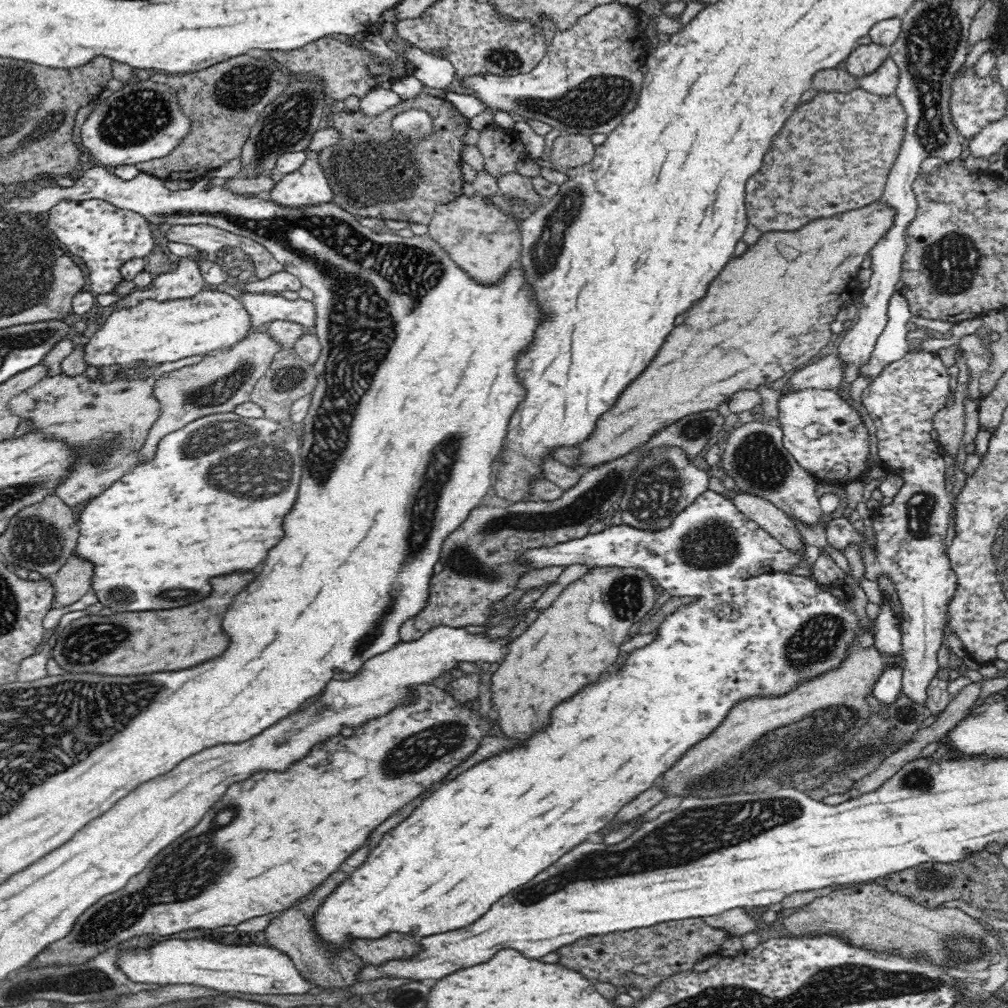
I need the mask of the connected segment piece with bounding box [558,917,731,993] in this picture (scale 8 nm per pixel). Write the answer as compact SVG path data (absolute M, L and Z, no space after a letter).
M700 917L668 921L654 924L651 927L632 928L632 930L628 931L616 931L607 935L580 938L580 940L576 940L572 944L559 948L558 952L561 957L558 963L578 971L580 975L588 977L594 984L602 981L612 983L614 986L624 986L625 988L632 986L639 988L643 993L649 993L666 977L680 971L689 971L696 968L696 964L700 964L700 961L718 952L721 944L724 940L728 940L730 936L726 930L706 924Z

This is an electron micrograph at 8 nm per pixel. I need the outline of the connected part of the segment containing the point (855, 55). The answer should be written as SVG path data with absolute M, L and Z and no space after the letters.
M879 44L858 45L846 59L845 69L856 79L872 74L889 58L889 47Z

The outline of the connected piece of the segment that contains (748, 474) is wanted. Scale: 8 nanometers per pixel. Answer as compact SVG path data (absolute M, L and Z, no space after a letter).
M764 420L744 423L726 439L720 466L733 477L736 488L754 493L784 511L790 518L797 518L805 525L815 526L823 513L819 498L814 493L815 477L804 470L783 443L779 425Z

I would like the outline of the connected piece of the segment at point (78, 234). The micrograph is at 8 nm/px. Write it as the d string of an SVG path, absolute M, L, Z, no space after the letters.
M65 197L56 206L52 206L46 213L48 228L56 236L60 244L65 244L68 250L78 258L84 260L88 268L88 278L90 278L90 288L94 294L110 294L124 281L124 276L120 275L122 264L135 258L147 260L148 255L156 248L154 237L148 229L149 222L137 212L124 210L106 202L105 200L94 198L90 200L70 200Z

